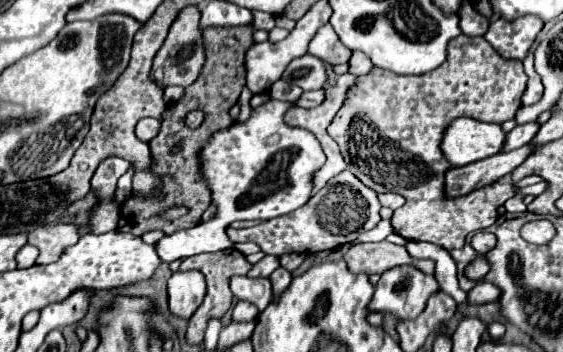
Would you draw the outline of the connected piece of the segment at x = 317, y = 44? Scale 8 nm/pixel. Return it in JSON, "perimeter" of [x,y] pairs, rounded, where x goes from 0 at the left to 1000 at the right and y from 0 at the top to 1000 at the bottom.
{"perimeter":[[[577,68],[560,108],[549,119],[549,153],[584,176],[584,182],[613,182],[620,176],[623,142],[613,136],[602,114],[602,102],[591,91],[591,74]]]}

